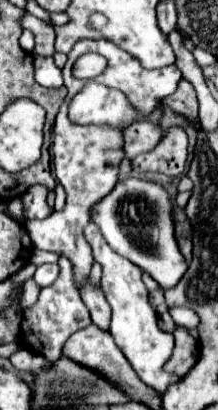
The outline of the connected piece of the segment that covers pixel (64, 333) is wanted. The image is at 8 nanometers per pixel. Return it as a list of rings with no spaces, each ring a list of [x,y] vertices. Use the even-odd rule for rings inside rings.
[[[63,255],[59,259],[61,265],[61,275],[59,279],[51,285],[41,289],[39,299],[35,305],[23,309],[23,321],[21,321],[21,343],[33,351],[43,355],[49,361],[55,361],[61,357],[63,353],[63,345],[65,341],[79,329],[91,325],[91,315],[87,311],[87,307],[83,305],[83,301],[79,299],[79,291],[75,289],[75,281],[73,281],[73,263]]]

